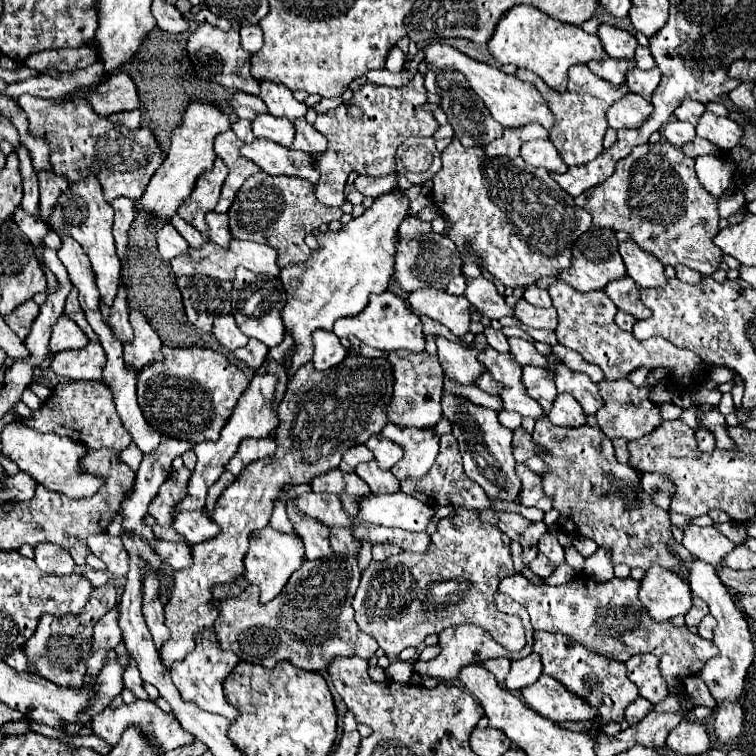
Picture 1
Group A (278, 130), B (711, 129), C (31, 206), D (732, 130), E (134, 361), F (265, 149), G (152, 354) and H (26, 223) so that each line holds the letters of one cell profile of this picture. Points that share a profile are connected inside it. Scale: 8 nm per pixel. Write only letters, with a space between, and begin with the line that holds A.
A
B D
C
E G
F
H

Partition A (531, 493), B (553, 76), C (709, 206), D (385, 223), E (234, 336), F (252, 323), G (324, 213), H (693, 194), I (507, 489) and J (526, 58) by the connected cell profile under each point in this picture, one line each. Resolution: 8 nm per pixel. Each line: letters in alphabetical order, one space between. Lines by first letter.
A
B J
C H
D
E
F
G
I

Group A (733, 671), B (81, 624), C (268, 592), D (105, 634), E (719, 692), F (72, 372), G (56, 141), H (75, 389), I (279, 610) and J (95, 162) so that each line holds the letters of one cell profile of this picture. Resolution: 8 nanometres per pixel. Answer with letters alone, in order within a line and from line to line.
A E
B
C
D
F
G J
H
I

